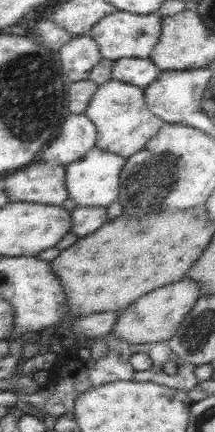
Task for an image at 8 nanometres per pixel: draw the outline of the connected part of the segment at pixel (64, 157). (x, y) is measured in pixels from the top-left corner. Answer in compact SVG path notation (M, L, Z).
M66 113L60 129L59 135L49 142L38 160L52 165L67 166L95 148L97 129L84 113Z

